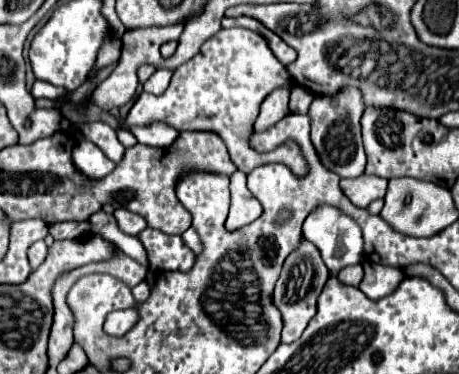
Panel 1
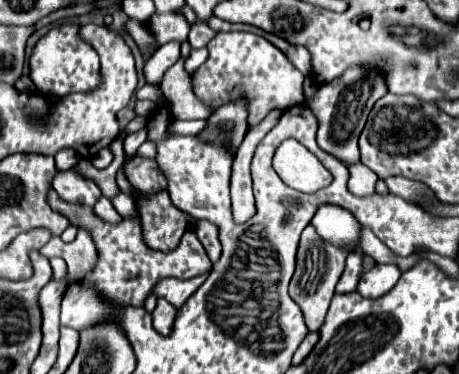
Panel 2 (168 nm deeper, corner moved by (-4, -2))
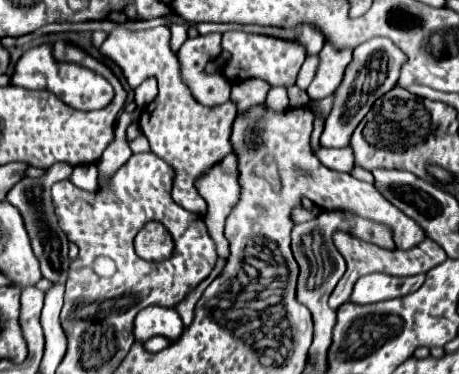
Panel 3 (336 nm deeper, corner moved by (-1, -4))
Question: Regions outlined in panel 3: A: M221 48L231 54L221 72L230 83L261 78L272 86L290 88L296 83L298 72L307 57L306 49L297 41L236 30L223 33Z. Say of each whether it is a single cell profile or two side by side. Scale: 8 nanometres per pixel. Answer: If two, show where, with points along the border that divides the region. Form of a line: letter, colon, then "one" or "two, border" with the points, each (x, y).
A: one

